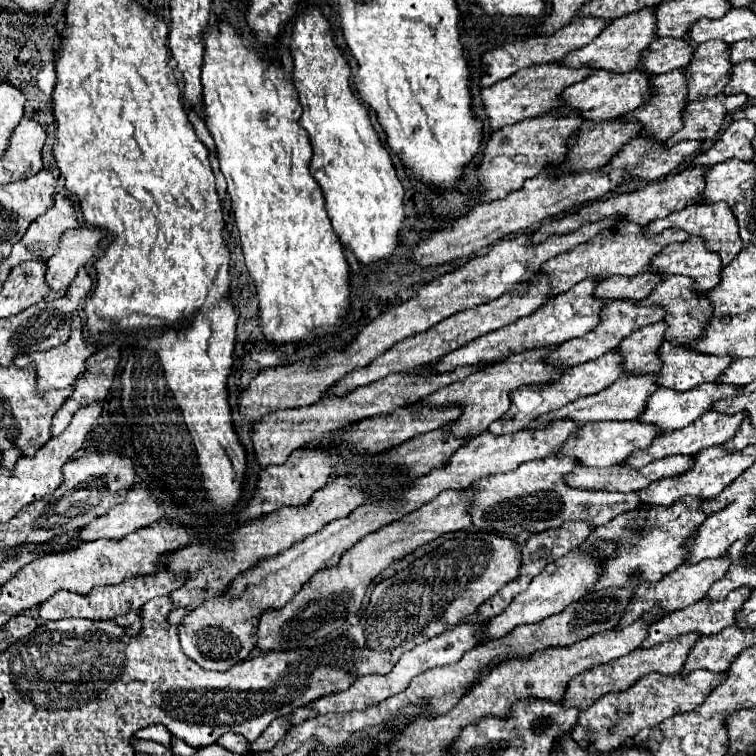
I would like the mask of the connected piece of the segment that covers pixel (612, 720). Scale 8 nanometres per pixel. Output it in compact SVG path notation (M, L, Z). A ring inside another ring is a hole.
M695 670L689 676L661 676L649 674L643 676L637 684L623 692L613 692L601 696L591 708L579 714L575 726L571 728L571 738L583 748L595 748L597 754L607 754L619 746L629 744L643 728L653 728L665 718L671 718L681 712L695 710L705 702L711 690L725 678L725 674L715 674L707 670Z

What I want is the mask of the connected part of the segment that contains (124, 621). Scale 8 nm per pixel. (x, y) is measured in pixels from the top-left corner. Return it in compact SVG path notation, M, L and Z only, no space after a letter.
M141 610L127 612L123 616L115 616L113 622L117 622L127 636L137 636L141 632Z

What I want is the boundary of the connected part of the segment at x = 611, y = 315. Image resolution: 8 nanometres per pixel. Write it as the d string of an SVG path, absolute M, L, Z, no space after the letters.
M617 300L617 302L609 302L603 306L603 312L599 314L601 316L601 322L597 324L597 328L593 328L591 332L587 332L587 336L579 336L575 340L567 340L565 344L561 344L559 348L555 348L547 358L545 362L549 364L559 364L563 368L571 368L571 366L577 366L577 364L583 364L583 362L589 362L589 360L595 360L599 356L603 356L605 352L609 350L615 350L621 340L625 336L629 336L631 332L643 328L643 326L649 326L649 324L655 324L655 322L661 322L663 316L665 316L665 310L661 306L641 306L637 302L631 302L631 300Z

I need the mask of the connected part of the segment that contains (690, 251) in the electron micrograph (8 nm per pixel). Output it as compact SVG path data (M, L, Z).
M689 238L677 244L665 246L649 262L649 270L655 274L681 274L691 276L693 288L711 290L721 280L721 260L717 254L703 246L703 240Z

